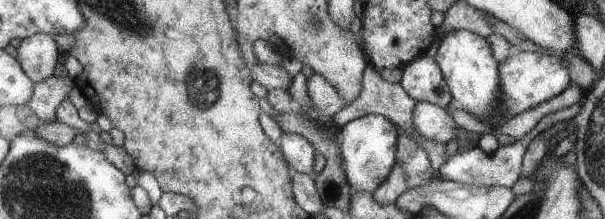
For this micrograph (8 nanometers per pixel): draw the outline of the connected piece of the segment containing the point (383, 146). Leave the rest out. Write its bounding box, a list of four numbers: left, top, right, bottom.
[340,115,398,193]

